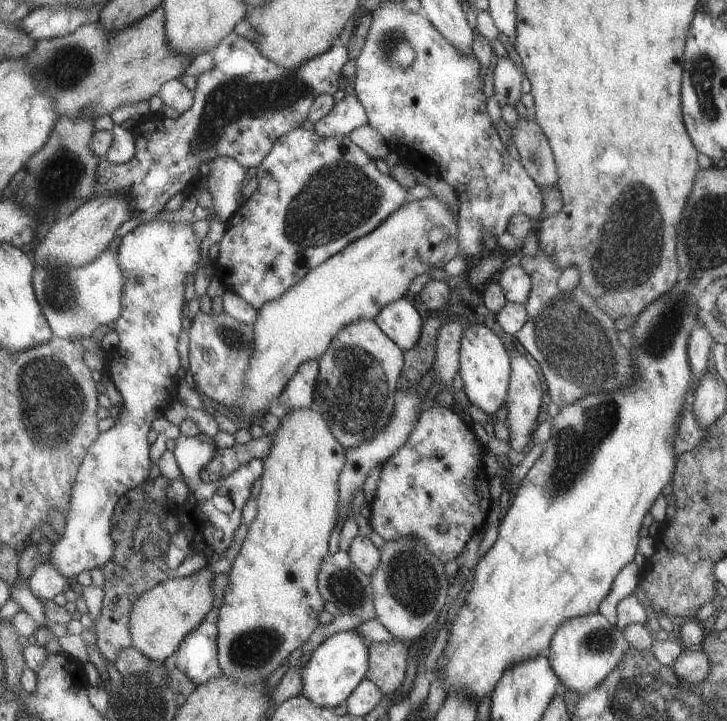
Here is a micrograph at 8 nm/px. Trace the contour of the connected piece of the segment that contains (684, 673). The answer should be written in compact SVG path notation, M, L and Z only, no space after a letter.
M683 648L683 652L673 662L673 670L677 672L679 678L687 680L689 684L699 684L711 674L711 662L705 650L695 652Z

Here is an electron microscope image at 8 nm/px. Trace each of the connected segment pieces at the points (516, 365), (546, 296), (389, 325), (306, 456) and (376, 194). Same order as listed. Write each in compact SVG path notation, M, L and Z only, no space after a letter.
M513 348L509 350L513 374L509 374L509 396L505 398L509 426L509 448L523 452L529 432L535 424L537 412L541 408L541 380L535 368Z
M541 254L535 258L521 256L523 270L529 270L531 276L531 294L525 302L527 310L527 324L515 334L515 338L529 350L531 358L541 366L541 372L549 384L551 402L559 408L569 406L581 396L591 394L591 390L615 390L617 386L627 384L633 374L633 358L629 350L619 346L615 336L619 334L613 328L613 318L609 318L601 308L593 302L593 298L575 288L569 294L557 290L555 282L559 278L559 268Z
M403 298L385 306L385 310L381 310L375 320L403 352L413 348L421 336L423 320L419 318L413 304Z
M293 408L293 410L277 410L279 414L279 428L271 434L273 436L273 448L269 458L265 460L265 474L261 478L261 494L257 498L257 518L253 524L249 524L249 534L241 546L239 556L233 560L231 564L231 576L233 576L233 584L231 584L231 592L229 596L223 600L221 606L221 618L219 618L219 650L221 650L221 668L223 674L233 678L233 680L241 680L243 684L257 684L261 680L267 680L267 676L271 672L275 672L285 658L289 658L289 654L301 646L305 646L305 642L309 642L311 634L321 626L319 624L319 614L325 610L325 598L321 594L319 588L319 574L321 574L321 564L325 560L325 556L329 554L329 538L333 534L333 528L337 526L339 516L339 478L341 472L345 470L345 458L347 458L347 448L341 444L341 440L337 438L337 434L331 428L329 416L323 408Z
M297 128L291 130L289 134L285 134L277 146L273 148L273 152L267 156L267 160L257 168L257 180L259 180L259 188L253 192L253 196L249 200L243 200L237 214L225 224L225 234L221 238L221 250L219 256L215 258L213 266L215 266L215 276L219 278L219 282L225 286L225 290L239 294L241 298L245 298L249 304L253 304L259 312L269 304L275 302L279 298L285 296L285 292L293 290L293 286L297 286L303 278L307 278L307 274L311 270L315 270L317 266L329 262L333 256L341 254L351 242L357 242L361 238L365 238L367 234L371 234L373 230L377 230L387 218L389 214L393 214L395 210L399 210L405 204L405 188L391 176L391 174L381 174L377 168L375 158L371 158L357 142L353 142L351 136L331 136L325 138L317 128L315 130L307 130L307 128Z

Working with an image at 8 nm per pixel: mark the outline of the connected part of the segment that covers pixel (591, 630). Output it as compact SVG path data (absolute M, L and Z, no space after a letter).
M595 612L579 618L567 618L565 622L561 622L547 648L547 658L559 682L565 684L567 690L575 690L585 696L585 692L593 690L599 682L605 680L607 674L613 672L613 668L625 656L627 648L629 644L627 640L623 640L623 632L615 630L615 626L605 616Z

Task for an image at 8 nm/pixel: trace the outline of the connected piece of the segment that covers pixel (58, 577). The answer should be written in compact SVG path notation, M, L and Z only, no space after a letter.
M53 558L37 566L29 582L31 582L31 590L43 602L53 602L57 594L63 594L67 588L71 588L71 580L53 564Z

